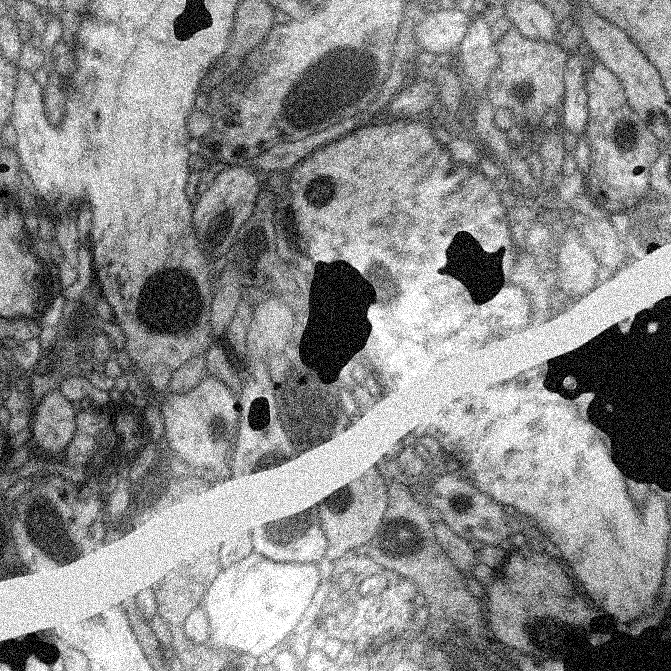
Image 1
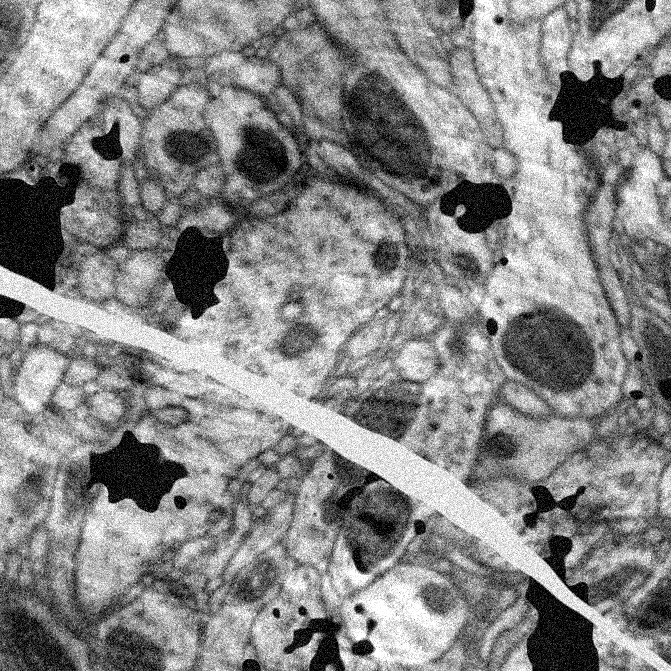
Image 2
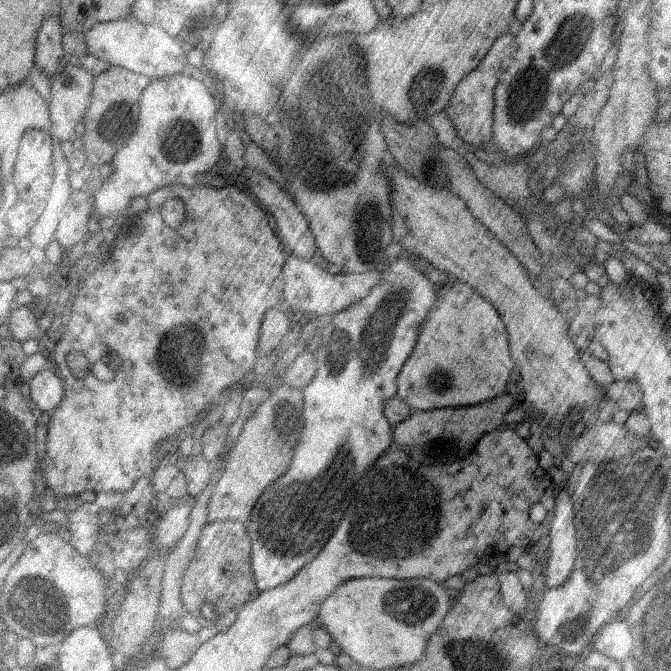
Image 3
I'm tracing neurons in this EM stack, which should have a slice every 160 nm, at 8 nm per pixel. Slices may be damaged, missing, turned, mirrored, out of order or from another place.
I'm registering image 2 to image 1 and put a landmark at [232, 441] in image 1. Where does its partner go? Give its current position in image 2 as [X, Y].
[461, 464]

